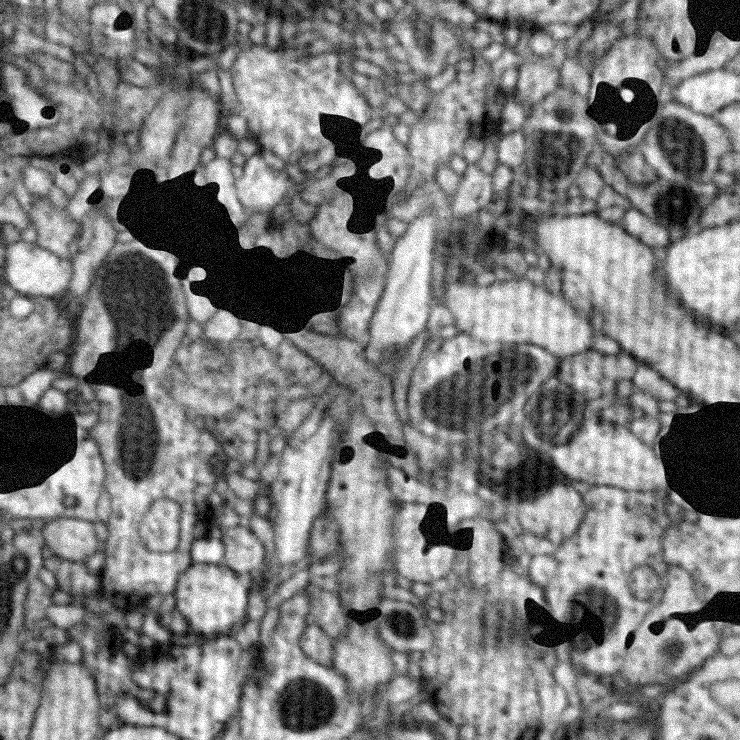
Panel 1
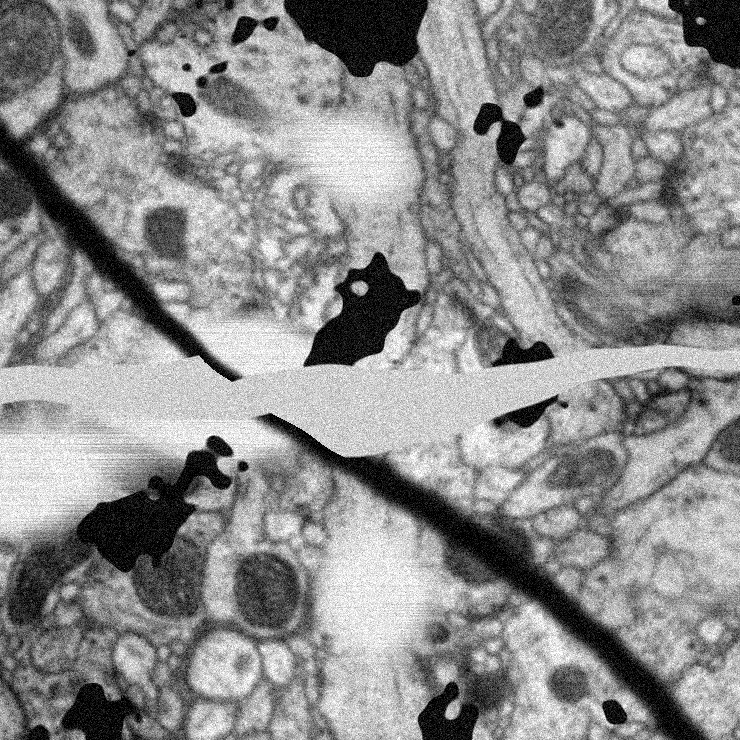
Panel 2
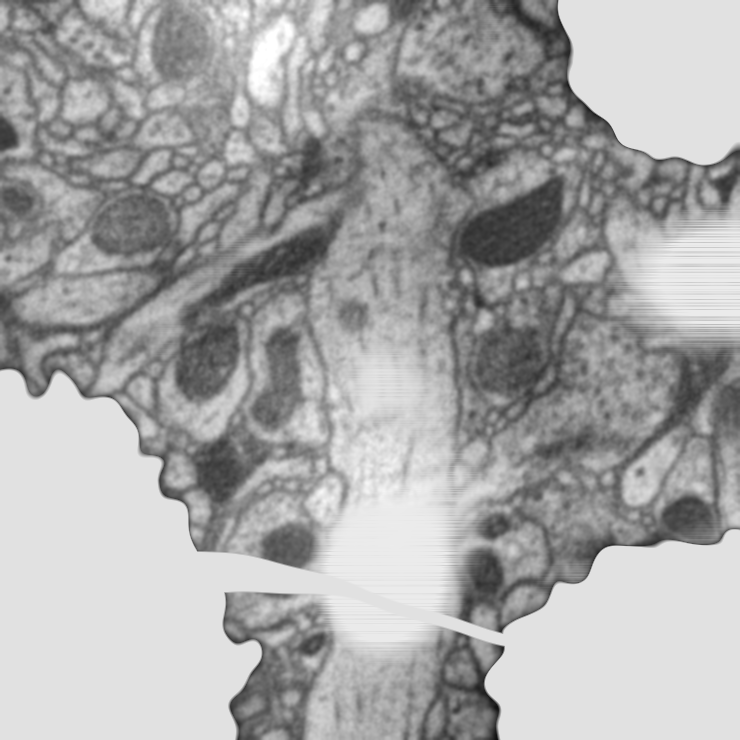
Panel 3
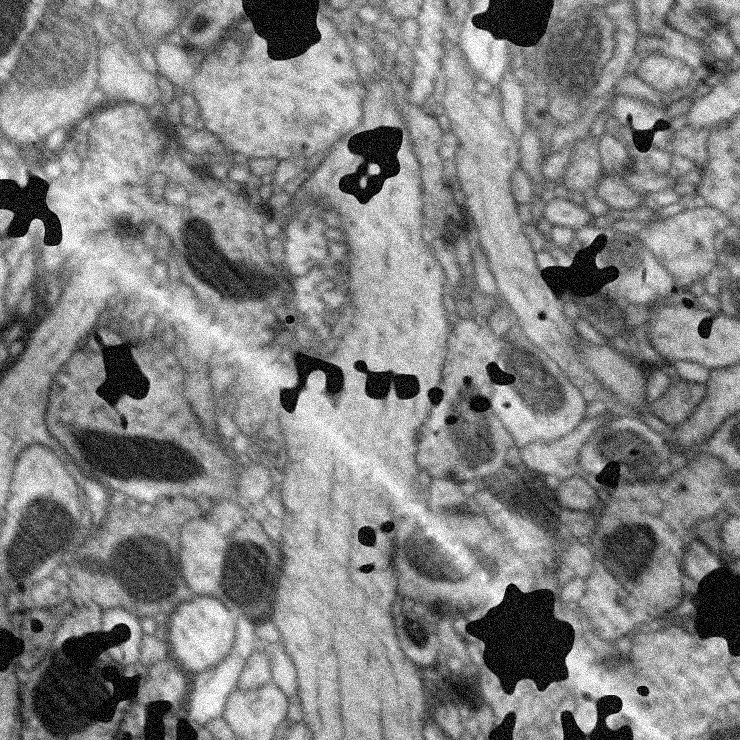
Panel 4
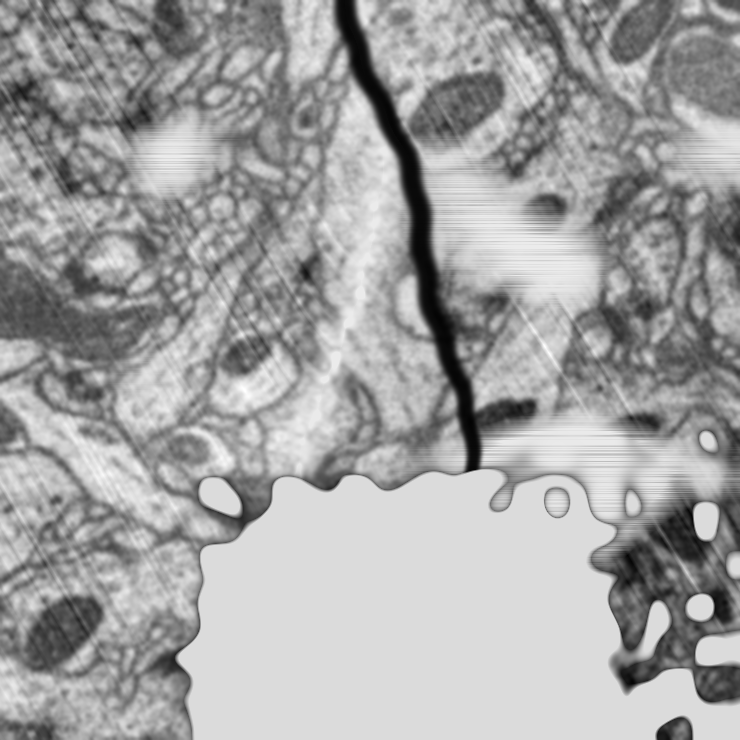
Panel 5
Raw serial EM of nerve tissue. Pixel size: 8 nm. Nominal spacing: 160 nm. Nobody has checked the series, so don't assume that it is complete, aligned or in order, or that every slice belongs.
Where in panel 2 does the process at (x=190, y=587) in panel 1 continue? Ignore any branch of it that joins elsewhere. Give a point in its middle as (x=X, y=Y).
(x=224, y=665)

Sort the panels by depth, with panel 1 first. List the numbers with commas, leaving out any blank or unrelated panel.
1, 3, 4, 2, 5

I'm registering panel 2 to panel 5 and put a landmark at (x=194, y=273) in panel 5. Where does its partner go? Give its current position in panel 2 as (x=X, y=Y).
(x=546, y=260)

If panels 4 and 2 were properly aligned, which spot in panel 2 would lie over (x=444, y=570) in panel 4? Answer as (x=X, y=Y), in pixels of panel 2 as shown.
(x=477, y=571)

